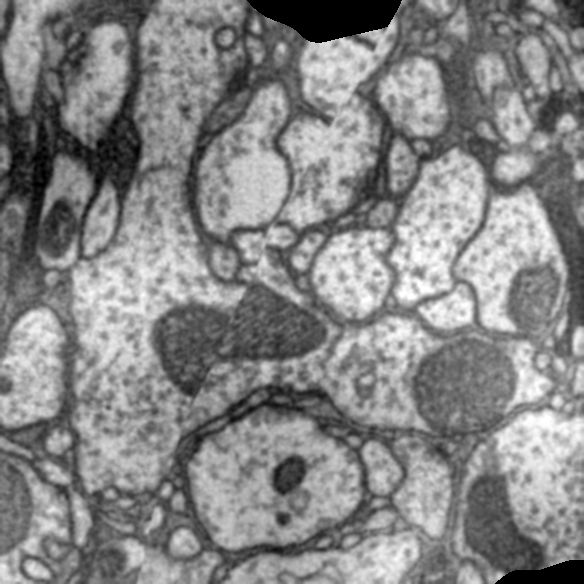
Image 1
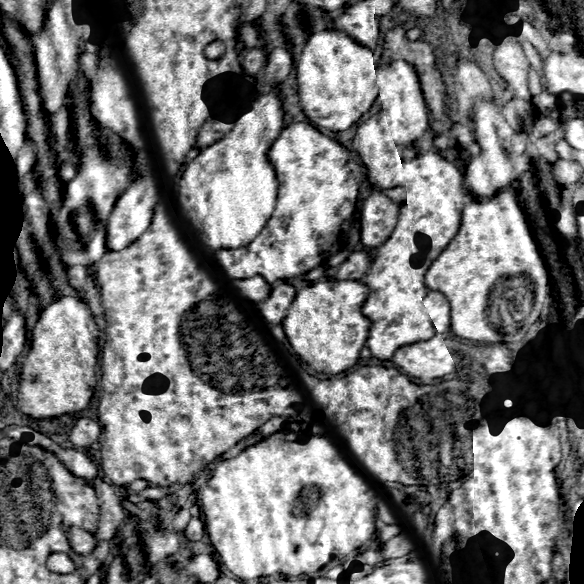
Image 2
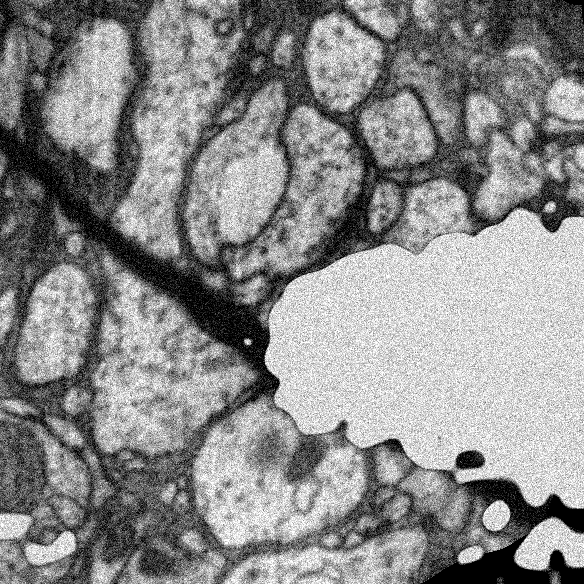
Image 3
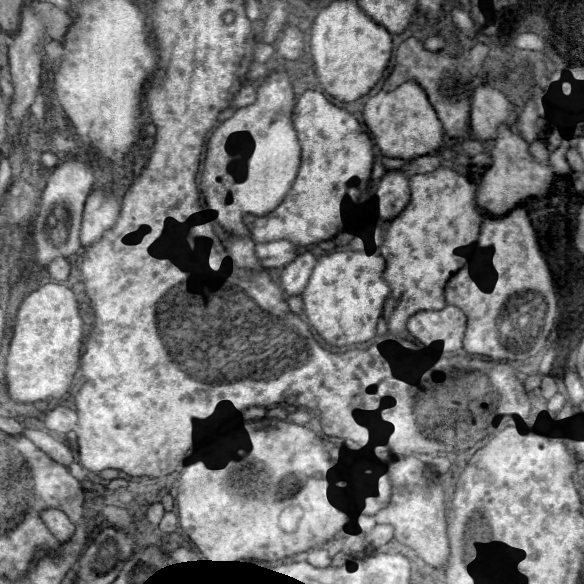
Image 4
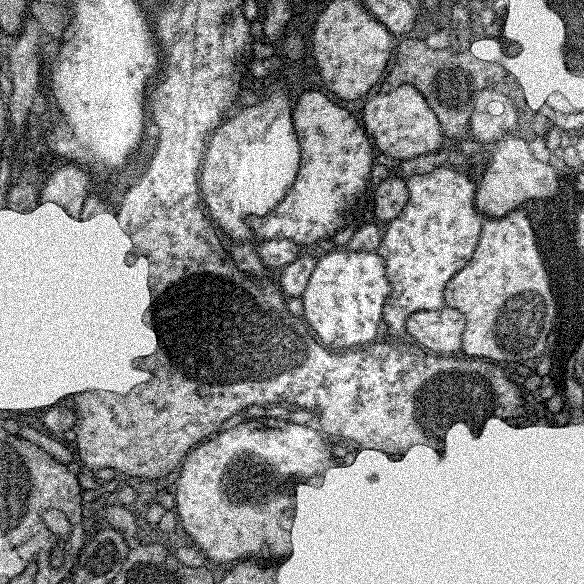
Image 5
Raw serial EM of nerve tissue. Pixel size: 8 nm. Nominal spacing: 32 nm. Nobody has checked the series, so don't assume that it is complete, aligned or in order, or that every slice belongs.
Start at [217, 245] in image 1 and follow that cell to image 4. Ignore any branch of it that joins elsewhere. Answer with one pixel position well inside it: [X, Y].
[242, 250]

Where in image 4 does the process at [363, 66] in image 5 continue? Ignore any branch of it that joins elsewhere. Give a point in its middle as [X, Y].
[350, 53]

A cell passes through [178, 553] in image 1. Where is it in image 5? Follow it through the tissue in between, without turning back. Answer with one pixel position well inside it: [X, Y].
[190, 557]

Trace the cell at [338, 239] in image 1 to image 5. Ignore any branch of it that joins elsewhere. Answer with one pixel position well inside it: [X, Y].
[343, 302]

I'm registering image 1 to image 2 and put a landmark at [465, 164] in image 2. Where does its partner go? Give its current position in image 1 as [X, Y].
[489, 158]

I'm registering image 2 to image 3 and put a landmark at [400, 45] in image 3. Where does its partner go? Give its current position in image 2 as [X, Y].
[393, 21]

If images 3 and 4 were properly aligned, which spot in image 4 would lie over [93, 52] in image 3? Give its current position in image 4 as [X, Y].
[107, 30]

